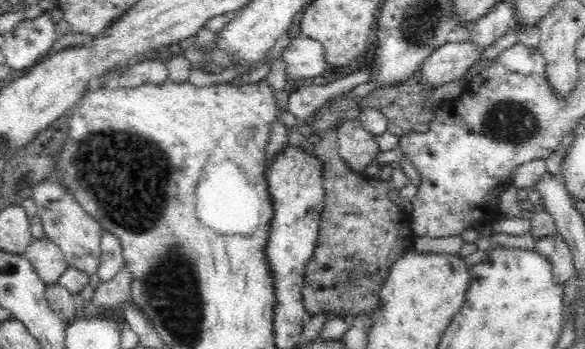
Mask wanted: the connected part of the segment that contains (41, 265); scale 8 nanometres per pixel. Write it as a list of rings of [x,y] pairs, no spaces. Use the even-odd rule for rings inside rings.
[[[46,236],[34,238],[26,248],[25,256],[45,286],[59,284],[59,279],[69,266],[62,250]]]

